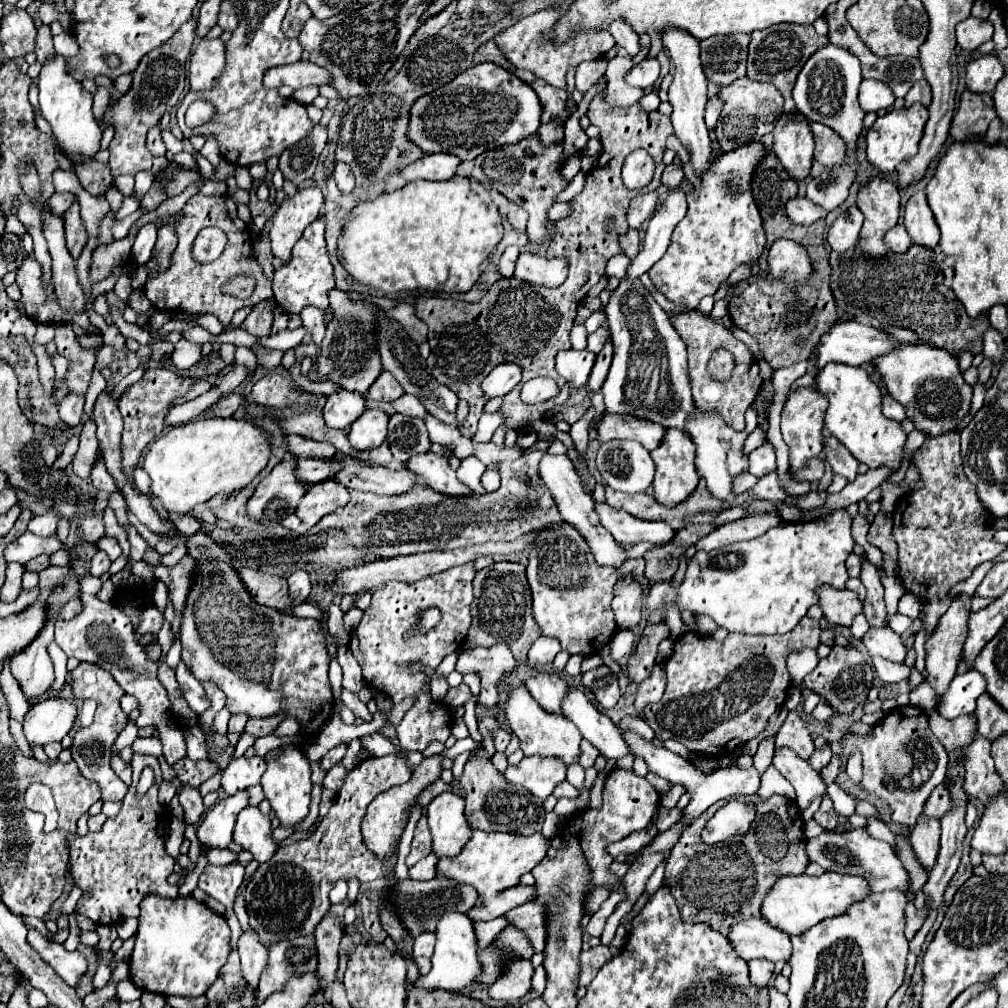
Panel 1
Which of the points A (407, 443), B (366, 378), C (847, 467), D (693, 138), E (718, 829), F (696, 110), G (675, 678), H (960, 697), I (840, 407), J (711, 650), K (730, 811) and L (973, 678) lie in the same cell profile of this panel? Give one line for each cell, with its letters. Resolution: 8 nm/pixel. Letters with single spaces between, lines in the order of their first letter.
A
B
C
D F
E K
G J
H L
I

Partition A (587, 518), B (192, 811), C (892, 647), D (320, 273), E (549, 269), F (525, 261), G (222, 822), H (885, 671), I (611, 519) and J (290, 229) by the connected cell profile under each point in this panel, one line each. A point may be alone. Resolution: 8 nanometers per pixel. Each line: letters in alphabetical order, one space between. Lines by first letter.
A
B
C
D
E F
G
H
I
J

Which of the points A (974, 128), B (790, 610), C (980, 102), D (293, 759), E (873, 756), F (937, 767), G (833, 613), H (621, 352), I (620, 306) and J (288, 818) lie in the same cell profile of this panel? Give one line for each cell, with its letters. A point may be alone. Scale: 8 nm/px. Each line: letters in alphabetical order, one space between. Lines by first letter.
A C
B
D J
E F
G
H I

